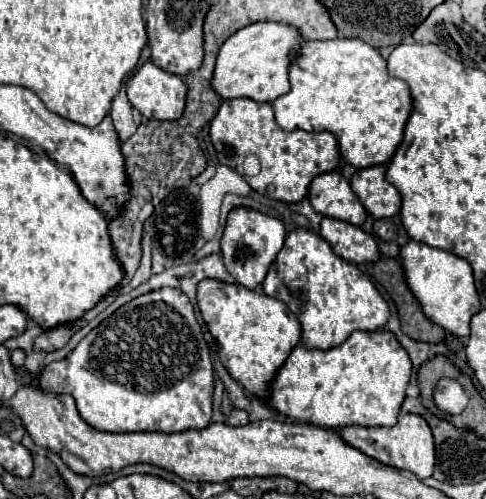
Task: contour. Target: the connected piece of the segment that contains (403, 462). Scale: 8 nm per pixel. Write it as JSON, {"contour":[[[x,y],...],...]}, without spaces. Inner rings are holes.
{"contour":[[[407,413],[407,415],[399,415],[399,423],[393,427],[361,427],[361,425],[349,425],[343,429],[337,429],[341,439],[359,449],[361,453],[377,459],[379,463],[391,465],[395,469],[405,469],[411,471],[413,475],[417,475],[419,479],[427,479],[433,475],[433,465],[435,465],[435,445],[433,445],[433,435],[431,429],[427,425],[427,421],[419,415]],[[413,437],[423,437],[423,441],[419,443],[417,439],[413,441]]]}

